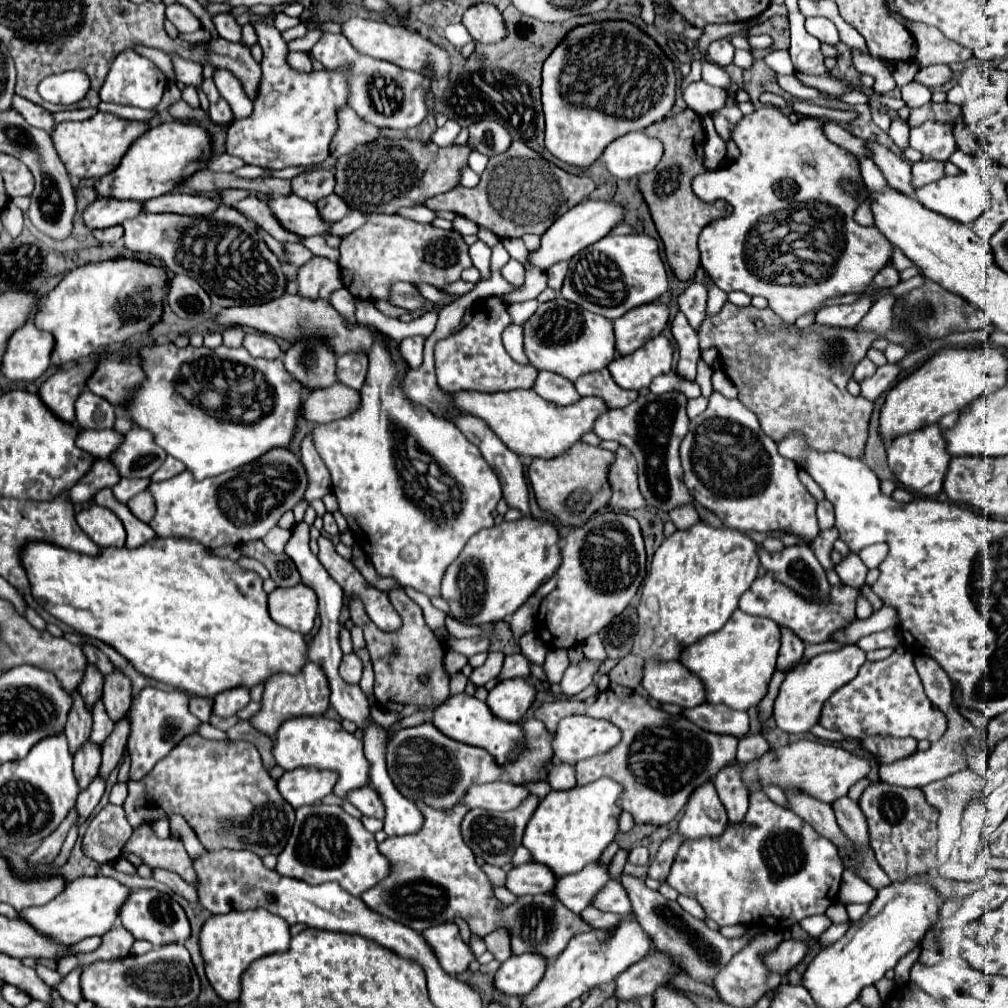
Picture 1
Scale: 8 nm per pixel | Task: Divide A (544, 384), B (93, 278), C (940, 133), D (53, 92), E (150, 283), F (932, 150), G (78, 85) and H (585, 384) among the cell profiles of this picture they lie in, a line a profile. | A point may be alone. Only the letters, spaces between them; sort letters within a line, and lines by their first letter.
A
B E
C F
D G
H

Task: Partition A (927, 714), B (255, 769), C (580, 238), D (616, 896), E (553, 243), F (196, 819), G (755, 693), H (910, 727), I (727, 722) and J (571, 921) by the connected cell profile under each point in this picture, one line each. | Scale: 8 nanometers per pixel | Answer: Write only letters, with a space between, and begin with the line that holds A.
A H
B F
C E
D
G
I
J

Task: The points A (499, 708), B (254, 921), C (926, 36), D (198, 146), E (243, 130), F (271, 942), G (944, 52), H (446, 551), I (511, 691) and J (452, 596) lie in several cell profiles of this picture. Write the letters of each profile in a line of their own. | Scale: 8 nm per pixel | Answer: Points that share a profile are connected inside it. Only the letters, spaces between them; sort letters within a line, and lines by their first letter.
A I
B F
C G
D
E
H
J

